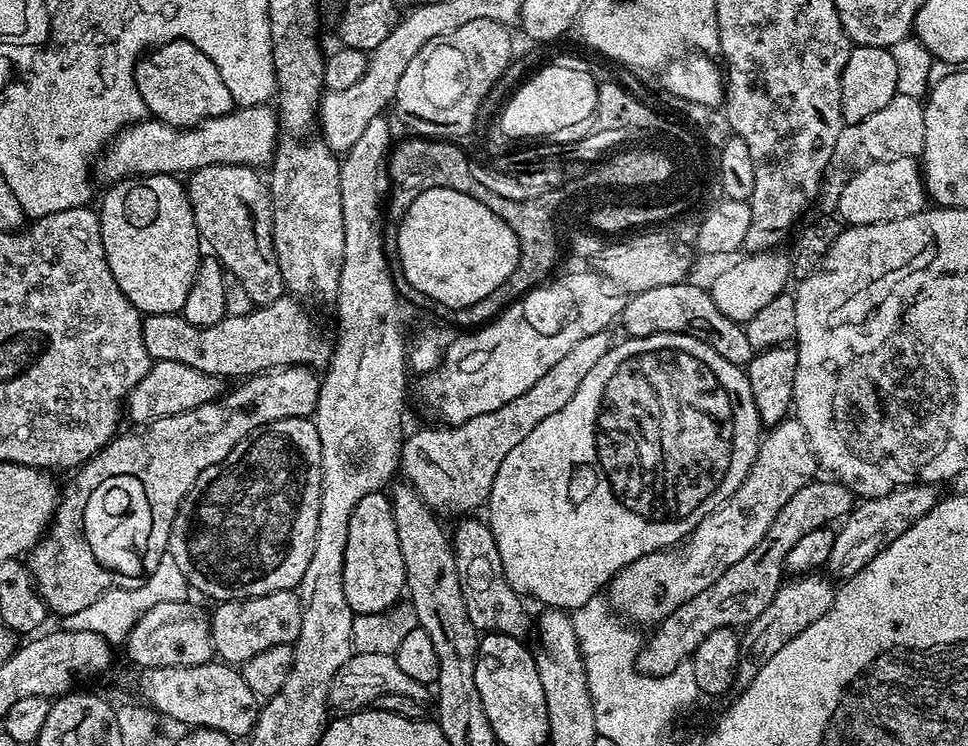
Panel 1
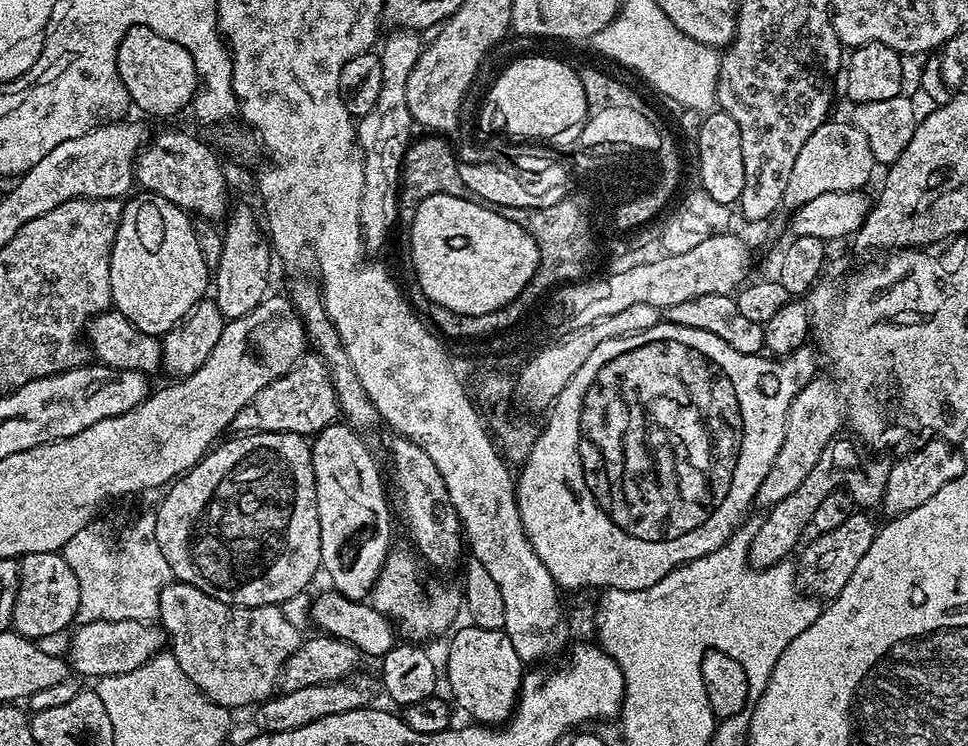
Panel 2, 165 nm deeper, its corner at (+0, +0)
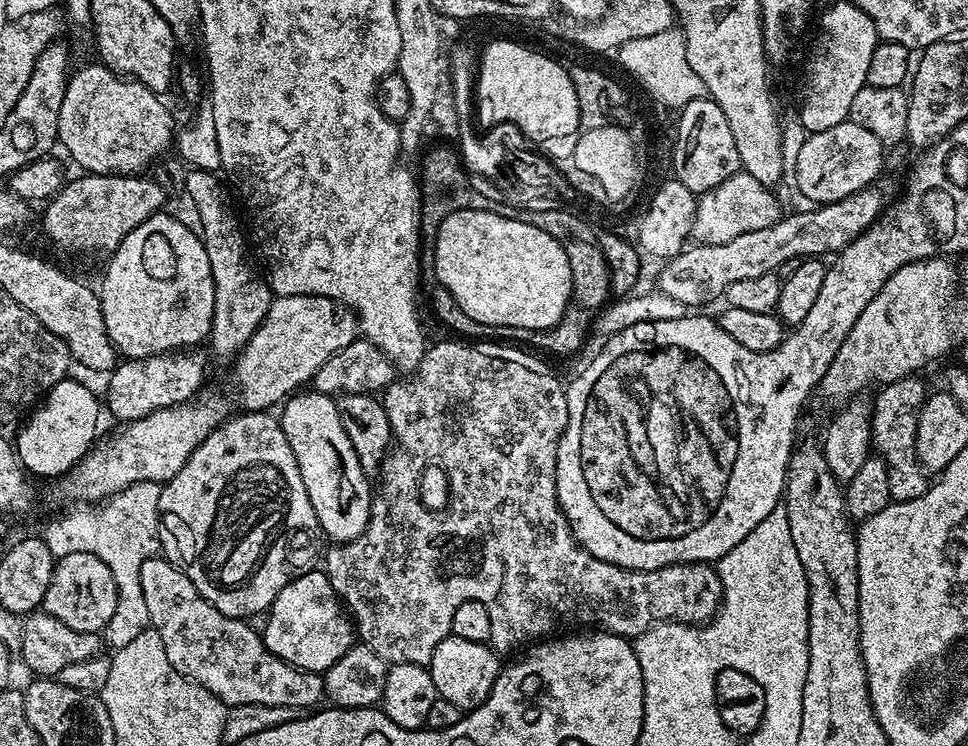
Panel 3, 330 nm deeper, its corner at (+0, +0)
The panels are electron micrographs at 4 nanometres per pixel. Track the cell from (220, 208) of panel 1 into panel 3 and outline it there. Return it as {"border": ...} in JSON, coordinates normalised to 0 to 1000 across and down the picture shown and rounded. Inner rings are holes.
{"border":[[[102,83],[80,97],[77,92],[70,103],[64,147],[60,147],[61,197],[66,197],[71,212],[91,233],[139,236],[152,232],[180,193],[178,150],[165,134],[168,133],[151,114],[123,102]]]}

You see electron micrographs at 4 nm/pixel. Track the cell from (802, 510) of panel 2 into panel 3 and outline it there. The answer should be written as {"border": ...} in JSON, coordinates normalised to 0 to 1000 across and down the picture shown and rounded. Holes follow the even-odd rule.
{"border":[[[949,503],[934,504],[912,516],[900,538],[901,543],[901,601],[904,610],[913,618],[917,627],[917,639],[921,653],[921,669],[943,670],[952,668],[961,653],[961,638],[946,613],[946,578],[948,576],[948,555],[957,535],[955,515]]]}

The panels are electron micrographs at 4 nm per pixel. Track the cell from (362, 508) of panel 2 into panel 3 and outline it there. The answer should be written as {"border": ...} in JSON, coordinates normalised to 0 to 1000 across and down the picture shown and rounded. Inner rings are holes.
{"border":[[[310,523],[292,538],[287,562],[291,582],[295,582],[295,592],[300,592],[300,603],[304,603],[332,714],[348,731],[370,721],[384,693],[386,654],[380,650],[381,639],[370,619],[370,609],[366,609],[362,587],[357,587],[353,560],[349,560],[347,536],[325,523]]]}

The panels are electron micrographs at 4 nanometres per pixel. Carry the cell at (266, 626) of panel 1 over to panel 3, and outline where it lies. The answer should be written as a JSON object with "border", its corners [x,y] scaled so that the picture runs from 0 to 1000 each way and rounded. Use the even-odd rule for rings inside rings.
{"border":[[[171,748],[148,752],[145,779],[147,802],[151,802],[151,818],[155,820],[155,838],[165,853],[180,898],[212,922],[232,946],[261,944],[322,952],[336,937],[334,905],[314,901],[279,877],[272,851],[265,843],[263,847],[255,830],[221,818],[205,796],[196,775]]]}

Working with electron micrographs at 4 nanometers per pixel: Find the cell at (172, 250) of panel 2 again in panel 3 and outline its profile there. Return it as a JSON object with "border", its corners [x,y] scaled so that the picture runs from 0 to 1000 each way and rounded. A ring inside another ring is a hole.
{"border":[[[173,283],[160,284],[138,308],[115,339],[107,377],[101,381],[107,441],[125,479],[149,483],[153,477],[166,477],[169,472],[198,469],[216,454],[221,426],[221,373],[217,346],[213,346],[211,323],[186,295],[173,290]]]}

